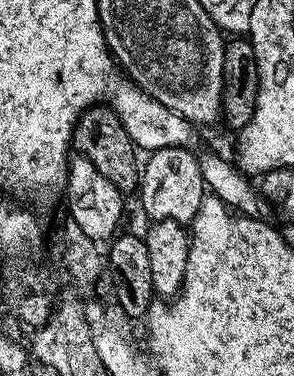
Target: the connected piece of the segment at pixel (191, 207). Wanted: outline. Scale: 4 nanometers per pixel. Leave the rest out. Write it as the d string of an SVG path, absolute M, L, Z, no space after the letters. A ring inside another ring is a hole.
M161 148L148 153L149 161L140 169L141 208L150 221L174 220L184 226L192 225L195 214L201 212L201 203L207 195L207 185L201 173L200 159L187 148Z

